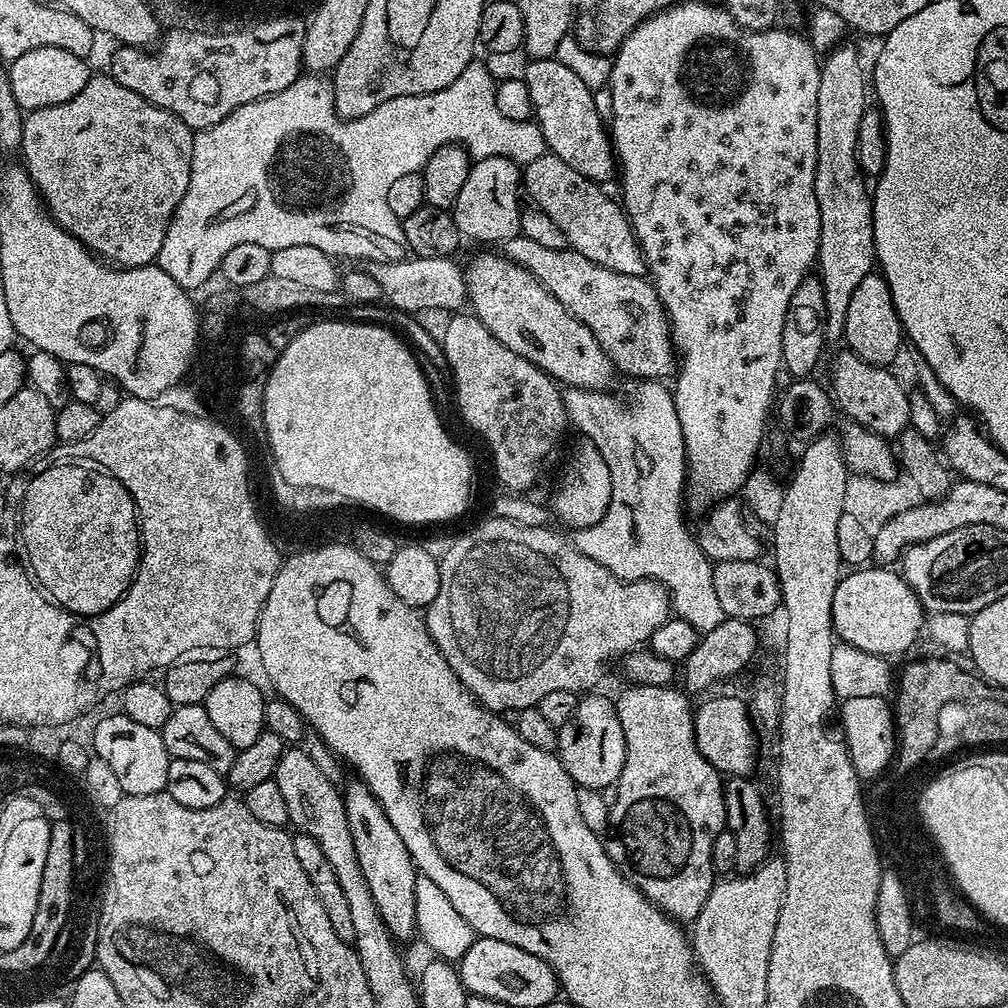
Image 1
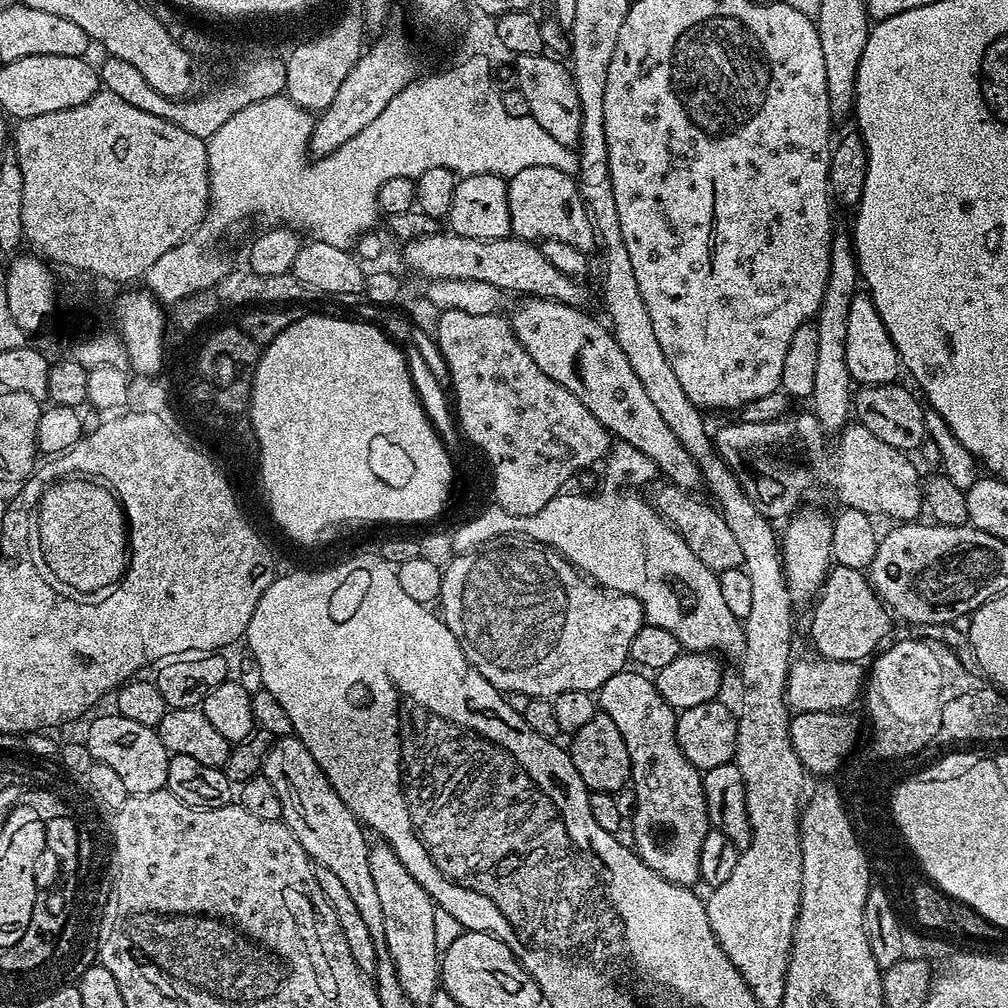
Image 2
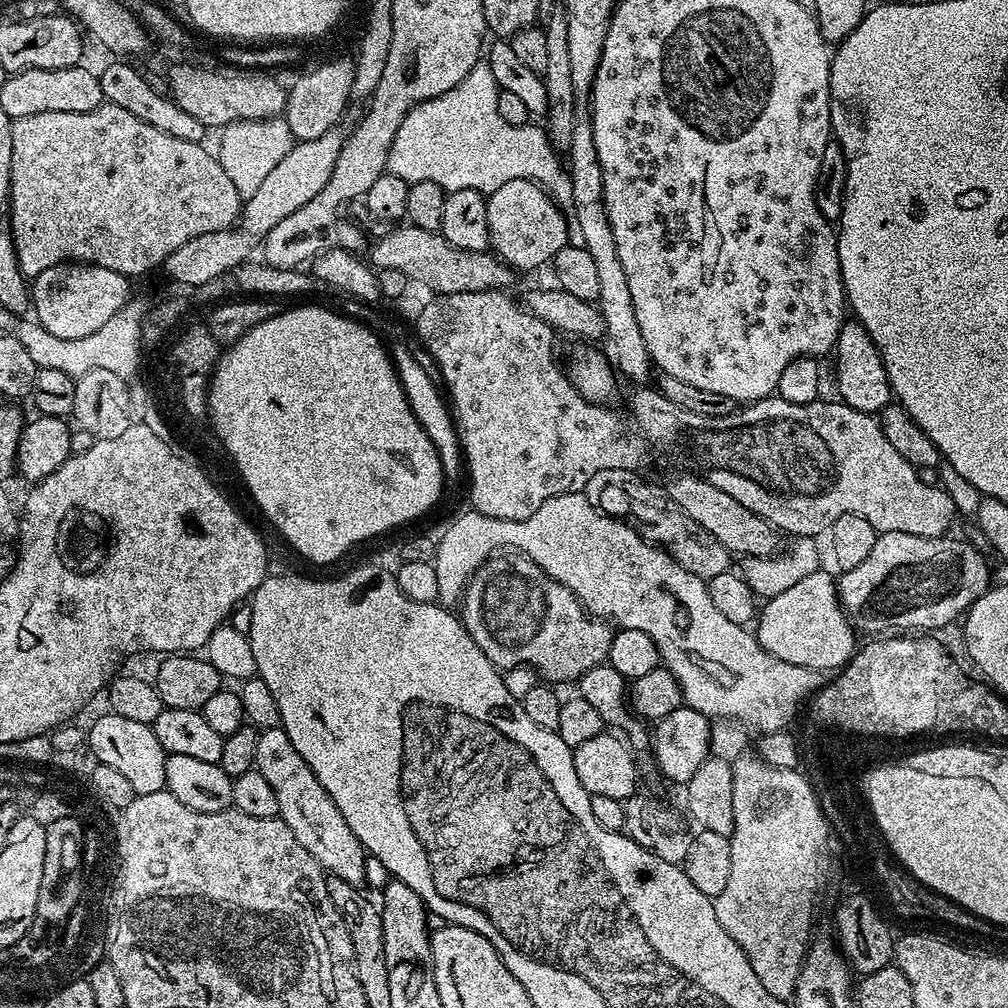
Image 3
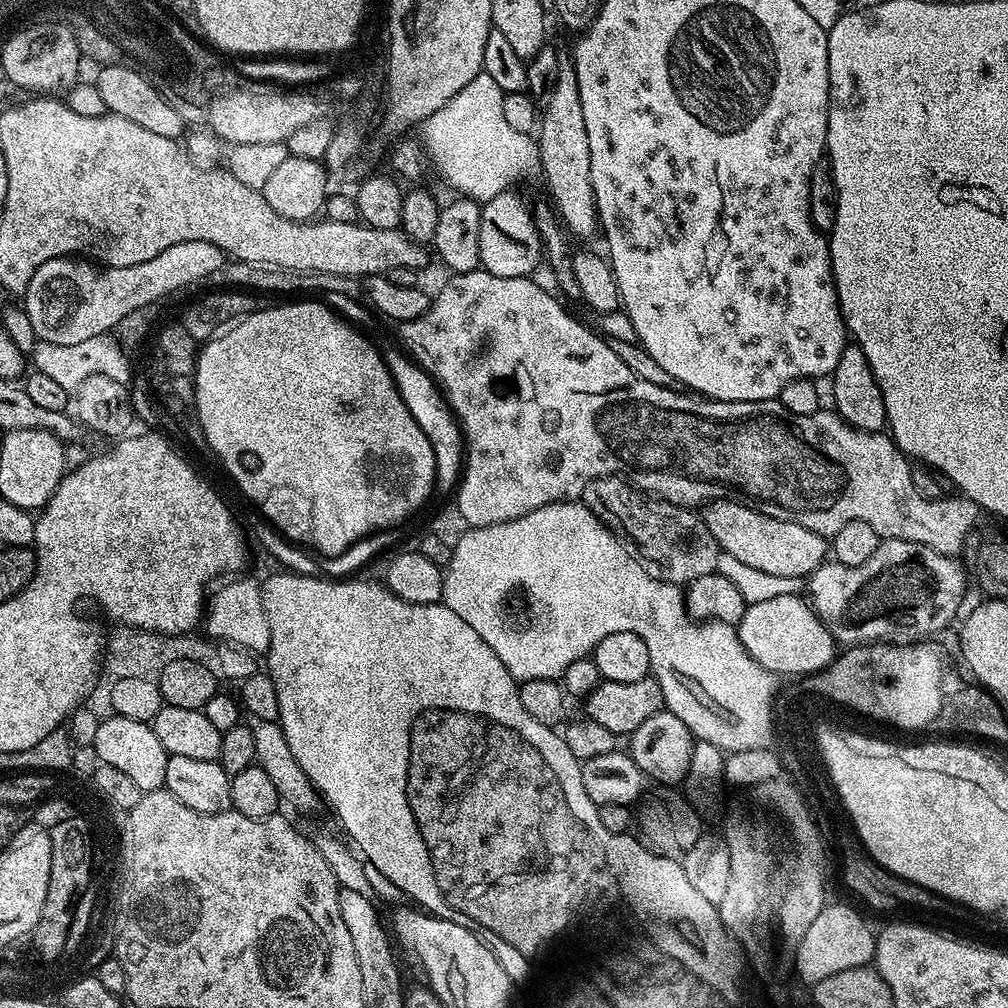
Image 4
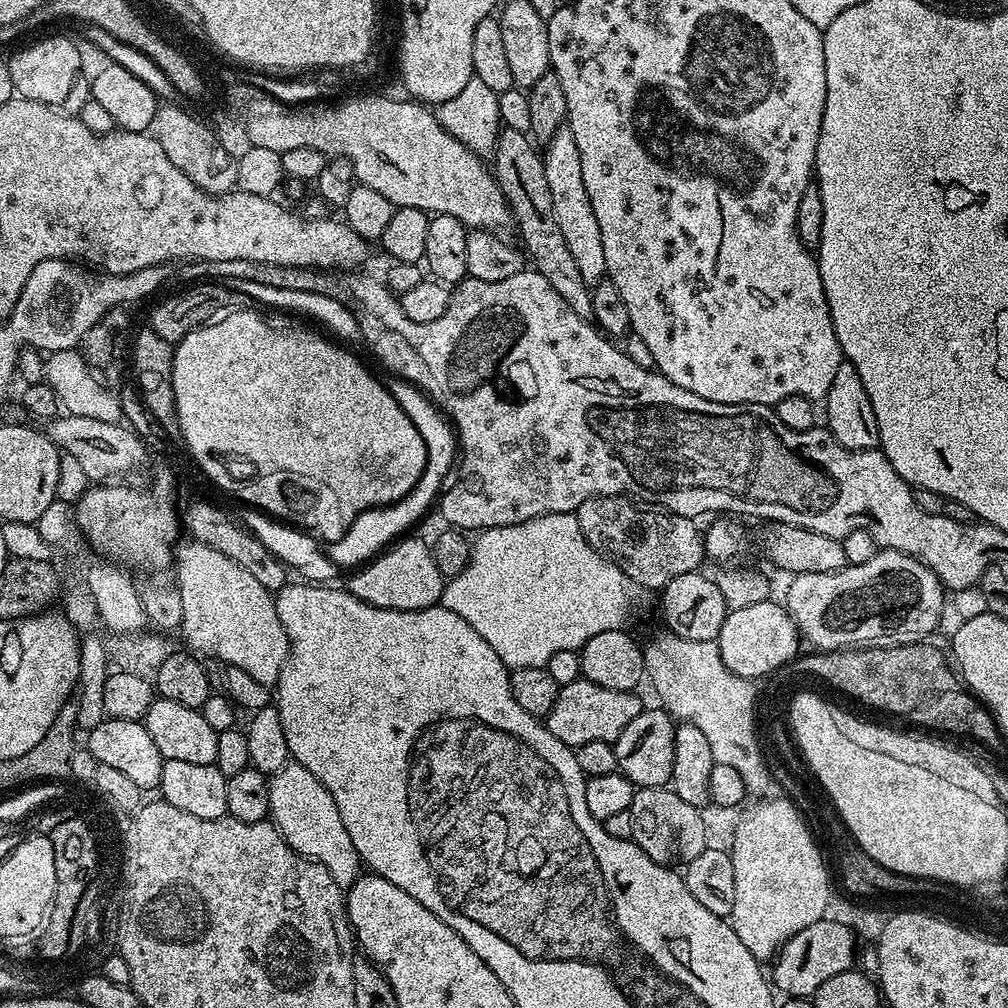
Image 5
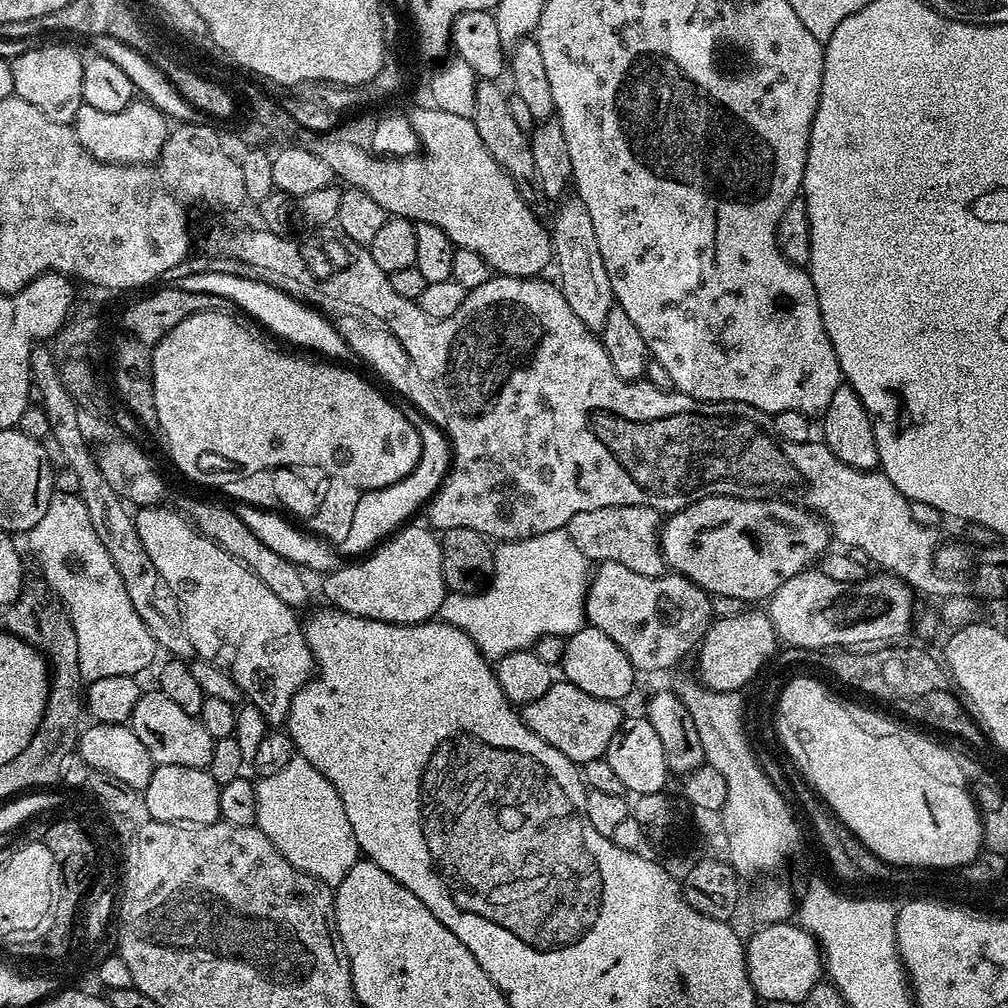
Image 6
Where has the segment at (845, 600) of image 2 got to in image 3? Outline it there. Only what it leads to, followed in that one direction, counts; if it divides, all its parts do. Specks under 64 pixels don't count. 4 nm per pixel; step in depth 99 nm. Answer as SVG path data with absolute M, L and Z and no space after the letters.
M817 570L790 586L790 590L782 590L782 594L771 597L765 603L768 605L759 609L754 635L766 651L782 658L782 662L817 670L839 670L852 659L858 648L857 633L840 605L838 584L832 576L831 571Z

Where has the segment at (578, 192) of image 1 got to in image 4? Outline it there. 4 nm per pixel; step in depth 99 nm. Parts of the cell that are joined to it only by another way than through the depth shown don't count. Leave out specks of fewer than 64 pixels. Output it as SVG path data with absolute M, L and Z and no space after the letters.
M516 190L483 201L478 226L478 254L480 268L498 278L531 277L532 271L542 264L540 236L535 228L533 209L524 205Z

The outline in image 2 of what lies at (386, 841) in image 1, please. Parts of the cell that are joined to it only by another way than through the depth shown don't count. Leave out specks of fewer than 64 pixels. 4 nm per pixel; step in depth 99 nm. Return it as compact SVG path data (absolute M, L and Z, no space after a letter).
M373 843L368 853L370 875L382 905L382 930L394 970L398 970L398 982L402 982L402 990L406 990L406 998L410 998L410 1002L427 1006L441 987L440 960L434 942L434 914L438 909L430 894L414 882L410 870L402 866L401 859L389 844Z

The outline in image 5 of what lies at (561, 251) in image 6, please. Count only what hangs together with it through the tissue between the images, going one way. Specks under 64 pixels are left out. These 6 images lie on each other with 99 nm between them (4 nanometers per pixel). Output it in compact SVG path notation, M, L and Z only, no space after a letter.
M565 126L559 128L546 141L545 148L548 149L543 149L542 157L559 229L562 230L582 278L589 286L595 286L605 279L608 267L606 254L602 250L602 230L598 230L598 218L594 218L594 206L590 206L590 194L586 194L586 182L582 182L582 158L578 154L578 142L574 142L574 134Z

